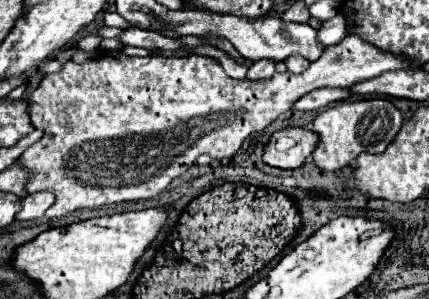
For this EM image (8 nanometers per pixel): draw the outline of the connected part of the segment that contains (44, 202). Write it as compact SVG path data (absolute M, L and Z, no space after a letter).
M30 193L22 199L22 209L20 213L16 215L18 221L24 221L24 219L38 219L44 215L44 211L54 203L54 195L52 193Z

